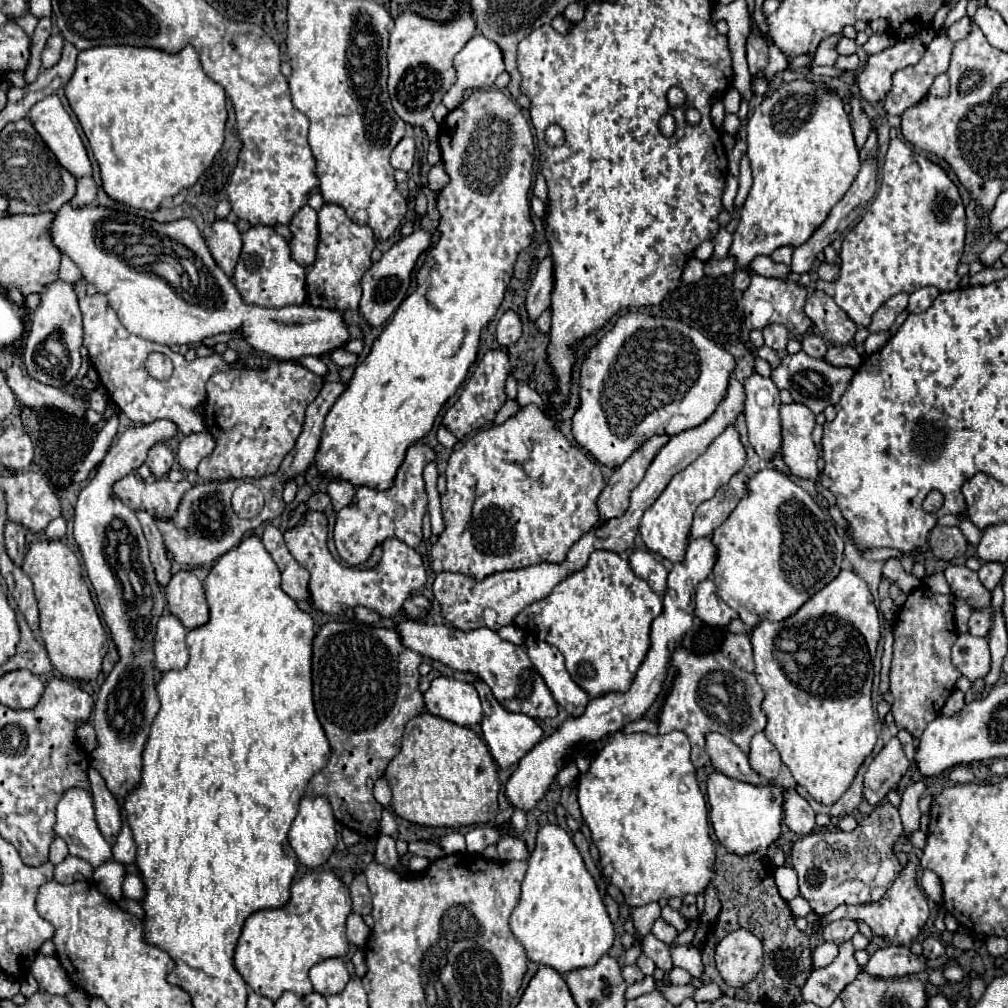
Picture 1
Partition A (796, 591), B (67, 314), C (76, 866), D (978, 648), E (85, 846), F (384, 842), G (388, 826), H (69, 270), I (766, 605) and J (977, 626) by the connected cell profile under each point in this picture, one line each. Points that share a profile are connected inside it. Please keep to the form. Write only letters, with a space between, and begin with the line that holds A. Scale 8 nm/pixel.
A I
B
C
D
E
F
G
H
J

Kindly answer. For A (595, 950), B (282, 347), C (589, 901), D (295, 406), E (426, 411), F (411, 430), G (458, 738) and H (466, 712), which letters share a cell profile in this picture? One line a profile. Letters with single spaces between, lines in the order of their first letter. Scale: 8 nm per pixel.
A C
B
D
E F
G
H

